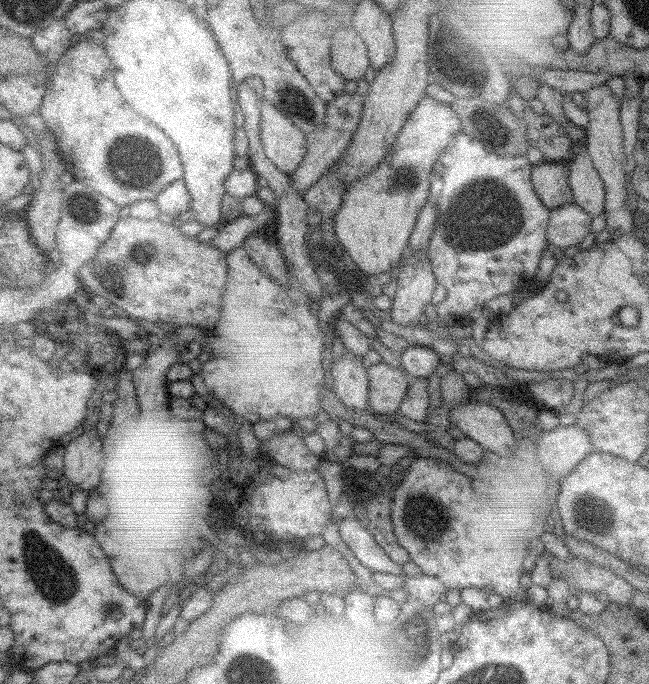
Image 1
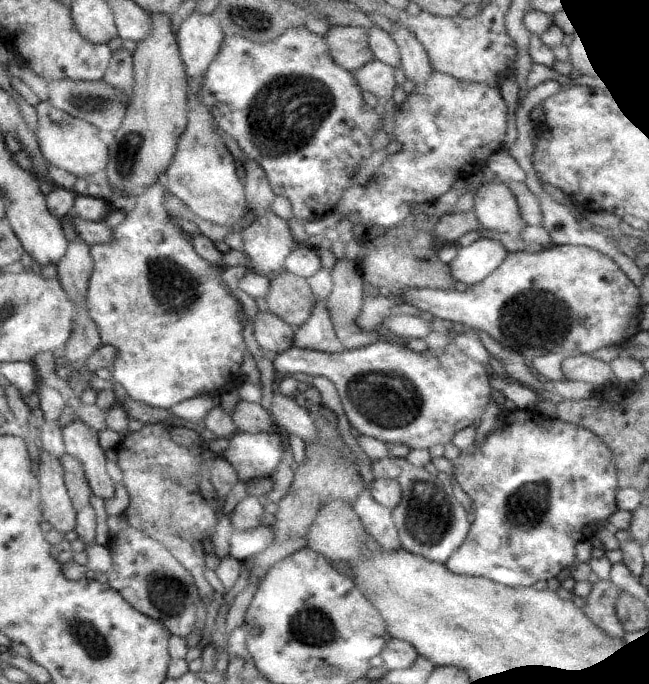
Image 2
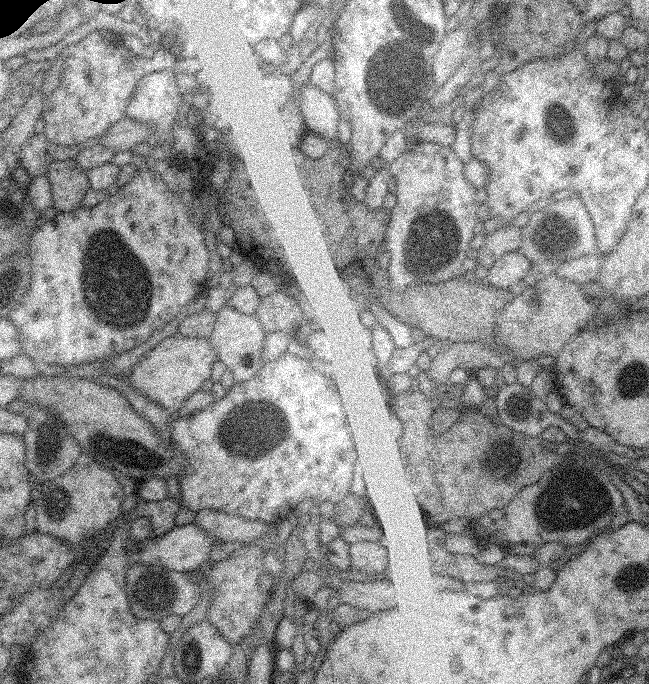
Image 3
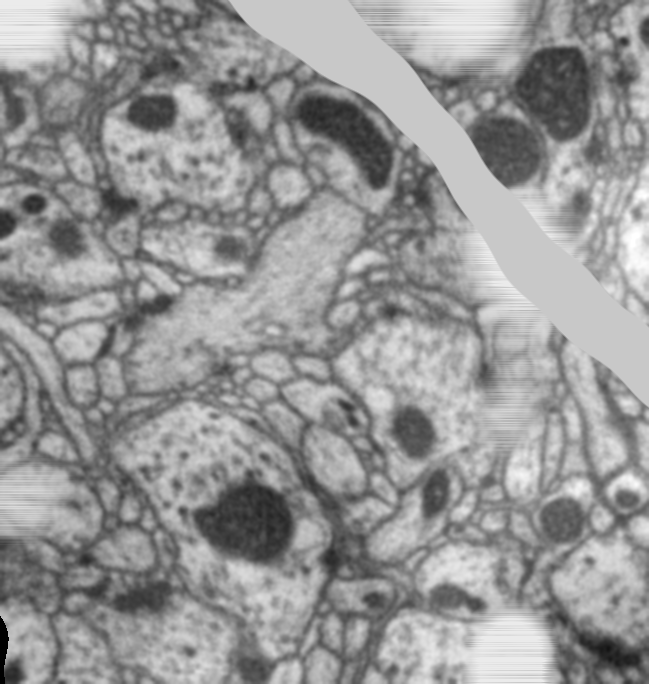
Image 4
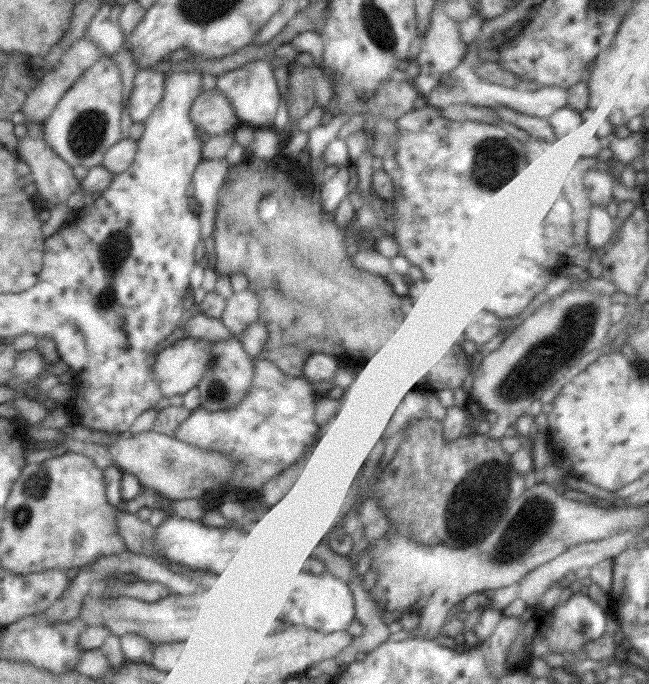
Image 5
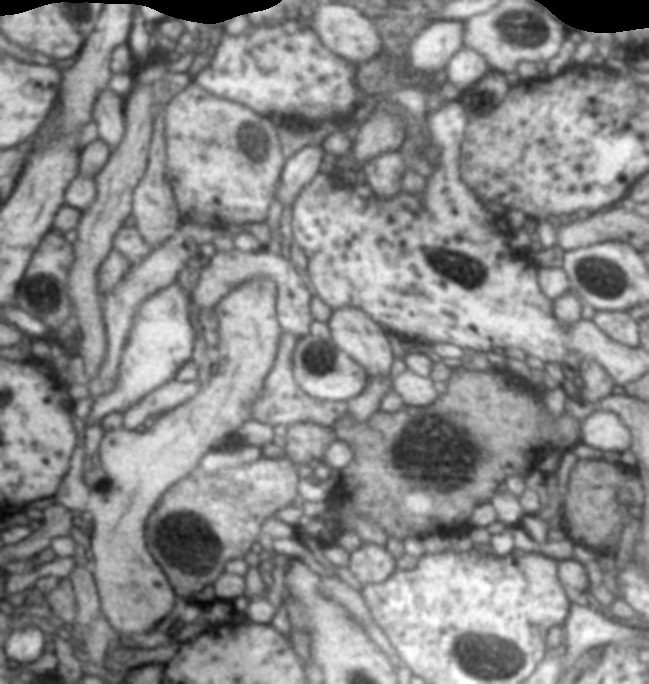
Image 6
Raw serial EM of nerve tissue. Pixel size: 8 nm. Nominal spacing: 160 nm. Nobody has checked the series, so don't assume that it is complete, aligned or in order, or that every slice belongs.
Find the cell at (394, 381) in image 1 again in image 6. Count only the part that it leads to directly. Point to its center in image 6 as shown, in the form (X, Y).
(414, 390)

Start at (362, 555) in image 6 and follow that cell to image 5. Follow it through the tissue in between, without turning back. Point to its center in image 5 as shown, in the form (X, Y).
(479, 324)

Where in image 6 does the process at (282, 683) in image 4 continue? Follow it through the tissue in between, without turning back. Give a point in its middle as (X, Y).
(464, 68)

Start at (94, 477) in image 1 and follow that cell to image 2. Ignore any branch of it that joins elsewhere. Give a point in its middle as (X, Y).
(56, 508)

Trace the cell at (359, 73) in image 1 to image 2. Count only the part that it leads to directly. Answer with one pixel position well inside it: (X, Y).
(91, 15)

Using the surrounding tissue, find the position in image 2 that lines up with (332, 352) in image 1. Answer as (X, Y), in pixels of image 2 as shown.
(223, 301)

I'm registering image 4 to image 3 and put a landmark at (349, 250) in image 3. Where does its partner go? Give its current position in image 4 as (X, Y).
(229, 322)

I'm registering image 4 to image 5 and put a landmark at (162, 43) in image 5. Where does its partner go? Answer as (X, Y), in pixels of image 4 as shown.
(0, 432)

